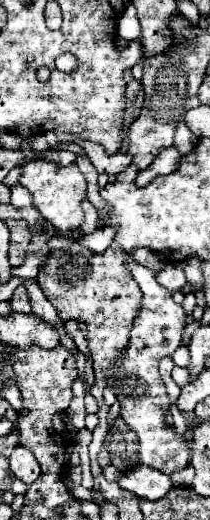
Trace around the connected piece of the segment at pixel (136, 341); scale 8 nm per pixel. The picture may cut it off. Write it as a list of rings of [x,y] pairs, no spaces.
[[[128,263],[132,277],[142,289],[142,305],[138,307],[128,345],[122,349],[116,367],[122,367],[126,375],[134,375],[138,379],[136,387],[126,387],[126,391],[114,391],[118,403],[120,403],[120,417],[126,421],[126,425],[136,431],[138,443],[140,443],[140,463],[154,467],[166,475],[184,469],[190,463],[190,445],[184,437],[176,437],[172,427],[166,427],[164,419],[170,409],[168,393],[162,383],[162,377],[158,373],[158,363],[162,357],[172,355],[180,347],[180,333],[186,325],[186,313],[182,305],[176,305],[172,299],[172,293],[168,293],[154,277],[154,273],[142,265]]]

